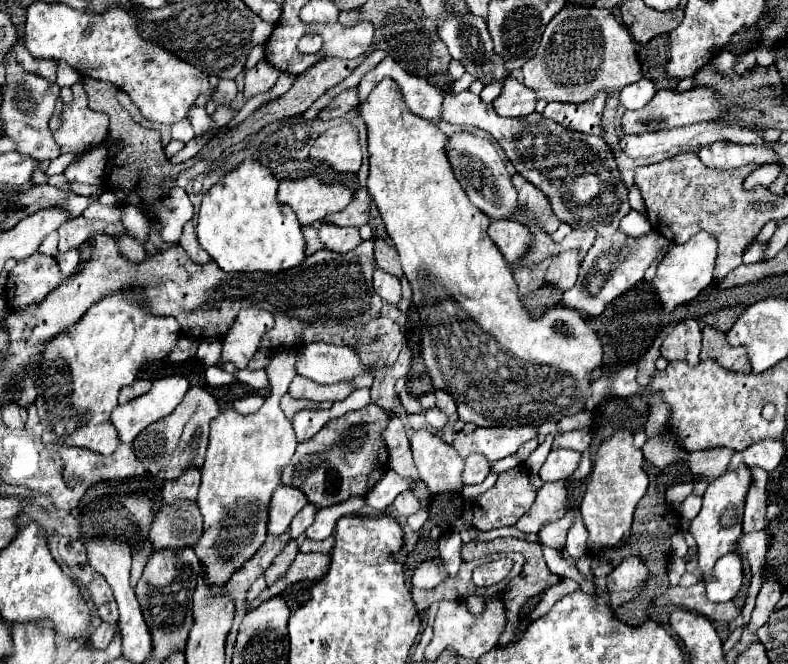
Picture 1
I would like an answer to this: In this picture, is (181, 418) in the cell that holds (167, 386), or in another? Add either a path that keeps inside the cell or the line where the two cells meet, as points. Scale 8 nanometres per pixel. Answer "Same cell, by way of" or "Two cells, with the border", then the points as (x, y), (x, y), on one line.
Two cells, with the border (132, 444), (133, 440), (149, 424), (154, 424), (157, 420), (163, 419), (171, 414), (171, 412), (174, 412), (175, 408), (183, 401), (190, 387)

